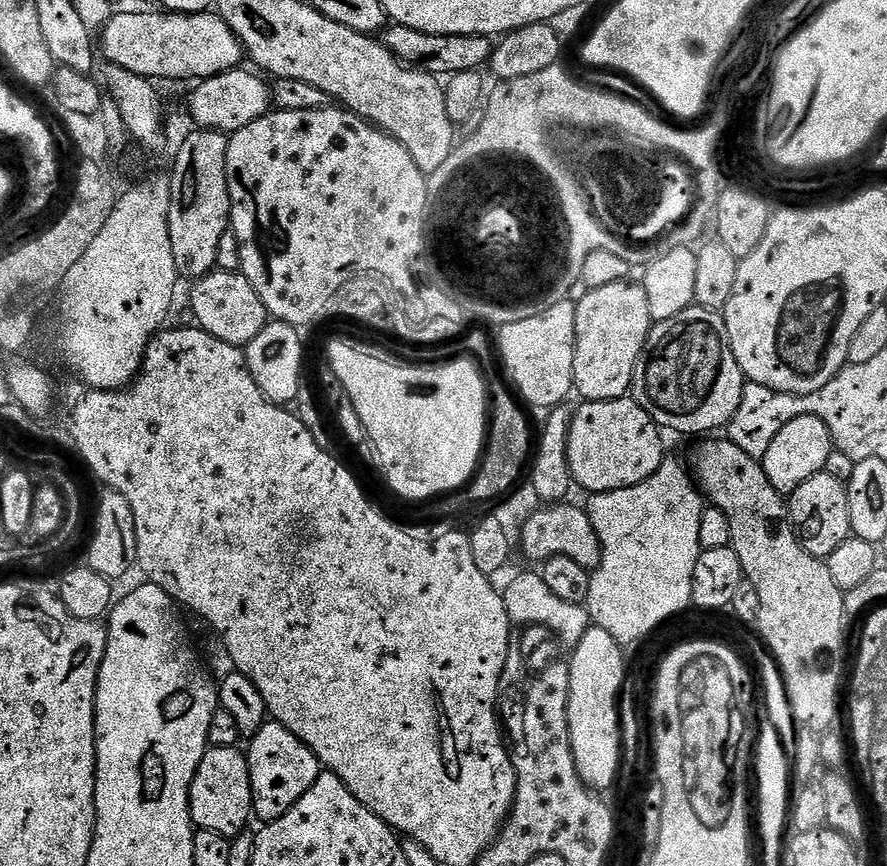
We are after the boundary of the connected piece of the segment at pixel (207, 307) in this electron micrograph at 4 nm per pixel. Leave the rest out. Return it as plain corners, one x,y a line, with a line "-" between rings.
213,270
207,276
199,277
193,284
196,284
192,288
192,312
196,315
195,323
214,338
227,344
246,346
264,329
265,324
269,323
270,317
262,298
258,298
254,286
250,286
248,279
240,272

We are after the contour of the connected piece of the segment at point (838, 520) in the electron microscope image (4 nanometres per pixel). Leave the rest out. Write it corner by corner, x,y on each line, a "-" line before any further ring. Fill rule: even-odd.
826,471
814,474
814,478
806,478
806,482
798,486
798,490
790,493
787,506
800,545
811,556
826,558
834,554
834,550
838,550
838,546
842,546
842,542
846,542
852,536
848,485

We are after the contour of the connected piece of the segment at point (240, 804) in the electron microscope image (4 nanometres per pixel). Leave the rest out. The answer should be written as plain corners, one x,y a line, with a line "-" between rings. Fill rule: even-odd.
209,747
205,752
198,770
194,774
194,782
190,786
190,814
196,828
218,830
218,834
226,834
235,838
249,827
248,819
253,819
252,787
250,786
250,770
248,769
247,755
239,747
214,748

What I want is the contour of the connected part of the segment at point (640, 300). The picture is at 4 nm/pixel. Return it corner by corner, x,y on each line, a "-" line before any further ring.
624,279
590,289
586,298
575,306
576,345
572,379
575,391
581,392
585,401
617,400
628,396
636,363
654,323
643,284
631,284

